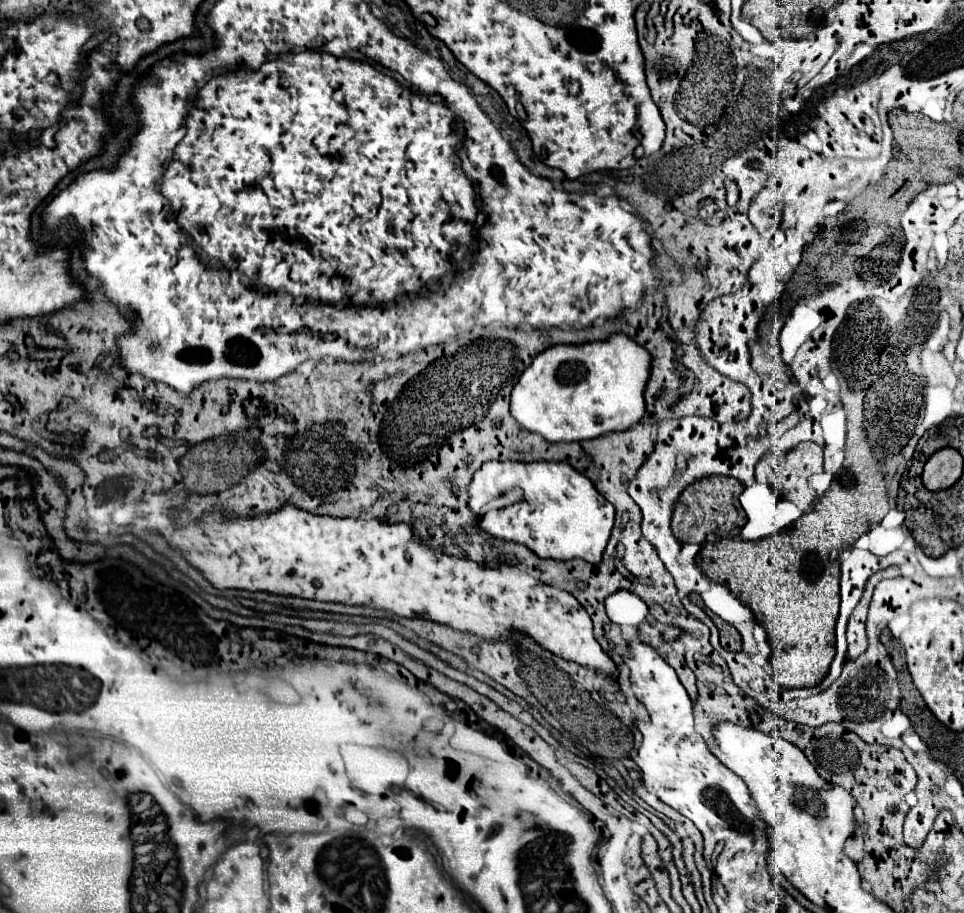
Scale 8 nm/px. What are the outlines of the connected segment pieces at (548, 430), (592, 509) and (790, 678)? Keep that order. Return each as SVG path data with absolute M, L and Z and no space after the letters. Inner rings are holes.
M614 334L606 342L556 344L540 352L518 378L510 396L510 414L520 428L540 434L546 442L582 442L596 436L628 430L644 414L644 386L650 374L650 354L624 334Z
M486 462L472 478L468 486L468 508L476 514L482 514L478 526L500 540L506 542L518 542L528 546L536 556L540 558L554 558L554 560L572 560L582 558L590 564L598 564L602 560L602 552L606 548L606 542L610 538L610 530L614 524L614 506L594 488L594 484L584 476L578 474L570 464L566 462ZM512 488L520 488L524 492L524 498L516 502L514 506L504 508L492 508L488 510L488 504L502 494L506 494Z
M772 644L772 678L780 688L806 688L816 686L828 674L836 648L828 648L828 652L784 652L784 644Z

